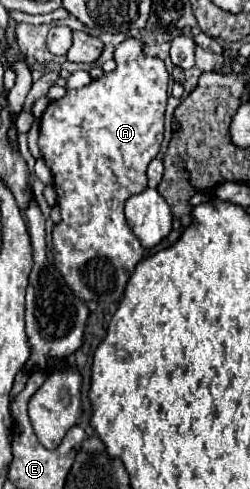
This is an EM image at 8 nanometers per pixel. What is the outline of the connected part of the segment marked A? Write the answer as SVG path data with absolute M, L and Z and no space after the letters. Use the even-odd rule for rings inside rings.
M137 38L121 42L115 48L113 58L117 68L111 74L103 74L83 88L69 90L61 100L53 100L41 116L39 130L39 148L55 178L53 186L61 210L61 222L53 230L53 262L67 286L81 300L101 302L117 302L123 296L135 266L143 260L143 246L127 226L123 206L127 198L141 194L147 188L147 166L157 156L163 142L169 86L169 72L165 70L163 60L147 56L143 52L143 42Z

